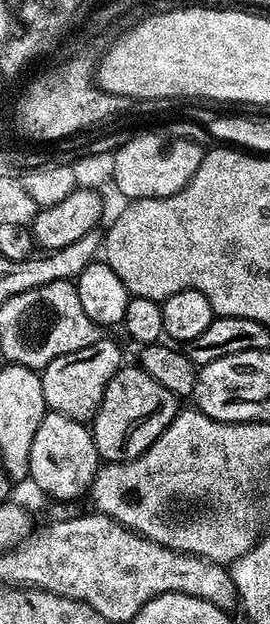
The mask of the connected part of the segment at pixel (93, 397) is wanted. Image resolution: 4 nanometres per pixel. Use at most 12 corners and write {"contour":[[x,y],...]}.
{"contour":[[108,338],[39,372],[46,409],[92,421],[122,367]]}

